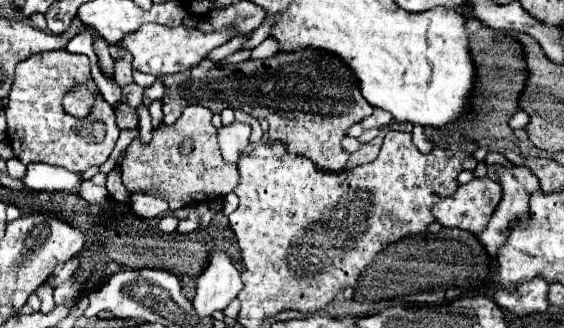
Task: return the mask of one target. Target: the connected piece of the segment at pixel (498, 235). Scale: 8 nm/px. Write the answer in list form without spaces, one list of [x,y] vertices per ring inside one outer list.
[[[525,167],[515,169],[499,169],[499,183],[503,187],[503,199],[497,211],[493,213],[487,229],[479,235],[481,243],[485,245],[487,253],[495,261],[497,251],[507,241],[509,233],[517,223],[527,225],[529,223],[529,199],[533,193],[537,193],[539,179],[529,173]]]

